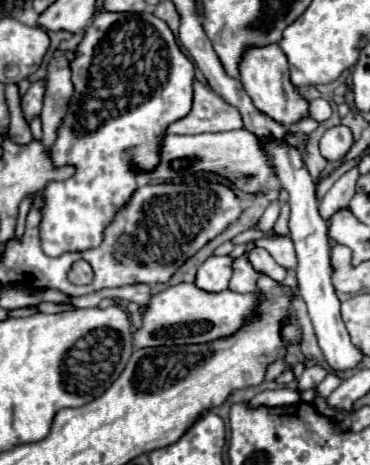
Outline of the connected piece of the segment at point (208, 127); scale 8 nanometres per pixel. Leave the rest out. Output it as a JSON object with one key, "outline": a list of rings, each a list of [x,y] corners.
{"outline":[[[194,82],[194,106],[190,116],[170,124],[170,134],[202,134],[224,132],[244,128],[238,108],[222,100],[212,88],[202,82]]]}

